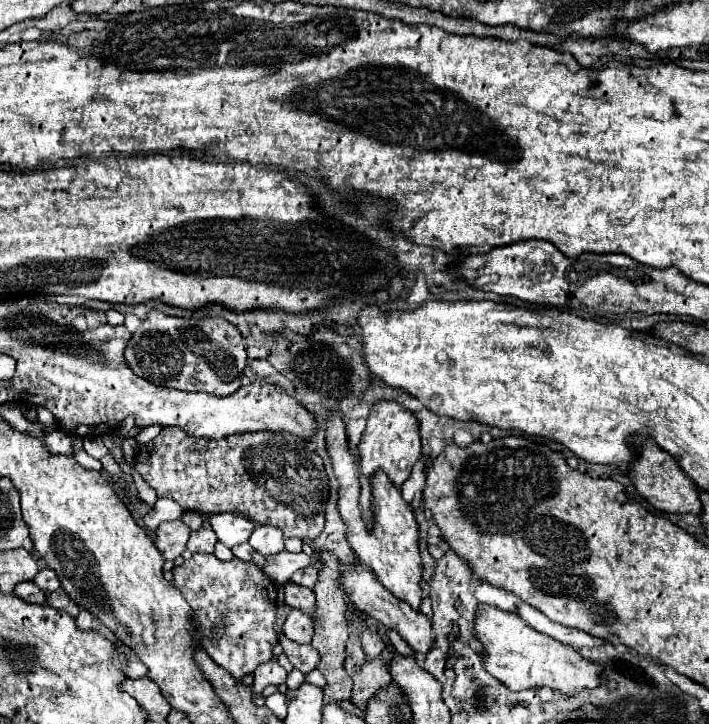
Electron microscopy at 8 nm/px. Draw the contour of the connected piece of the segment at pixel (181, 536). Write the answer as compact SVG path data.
M182 520L162 522L156 528L154 546L160 550L164 560L176 560L184 550L190 536L190 528Z

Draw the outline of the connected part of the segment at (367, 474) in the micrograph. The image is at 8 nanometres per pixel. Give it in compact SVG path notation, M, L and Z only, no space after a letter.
M378 402L372 406L372 412L368 416L368 426L360 440L360 508L362 518L366 520L366 528L372 528L372 476L382 470L388 474L390 482L394 482L398 488L410 478L410 472L420 456L420 434L418 434L418 422L416 418L402 408L398 402Z

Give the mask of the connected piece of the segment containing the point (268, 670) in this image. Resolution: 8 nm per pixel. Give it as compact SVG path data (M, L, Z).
M276 658L268 660L266 664L260 664L254 670L254 684L252 690L254 692L262 692L266 686L270 684L284 684L286 682L286 670L276 662Z

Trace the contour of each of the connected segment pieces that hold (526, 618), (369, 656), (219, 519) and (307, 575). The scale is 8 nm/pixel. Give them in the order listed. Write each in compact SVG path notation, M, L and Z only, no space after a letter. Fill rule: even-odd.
M480 604L476 612L476 638L486 648L486 656L484 656L486 670L514 692L548 686L556 692L576 696L582 690L596 688L600 682L600 674L604 670L600 664L590 662L578 650L574 650L574 648L596 646L594 636L576 628L550 622L542 612L538 612L530 604L518 606L516 614L508 614L488 604Z
M368 628L360 634L360 644L362 644L362 650L366 654L366 660L374 660L378 658L386 648L388 648L388 642L378 634L376 628Z
M224 512L214 514L214 516L208 516L208 522L210 522L210 528L216 532L218 540L228 548L246 542L254 530L254 524L248 518L242 518L236 514L224 514Z
M304 568L304 570L298 570L294 572L294 576L290 578L290 582L298 584L298 586L304 586L304 588L314 588L318 580L318 572L314 568Z

